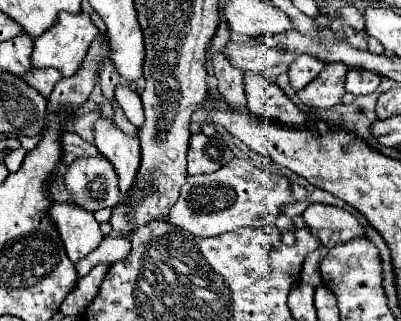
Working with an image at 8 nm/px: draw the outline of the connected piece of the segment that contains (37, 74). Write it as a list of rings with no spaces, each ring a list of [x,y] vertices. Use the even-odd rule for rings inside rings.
[[[35,69],[35,71],[29,71],[23,79],[25,79],[31,87],[39,89],[39,93],[43,93],[43,97],[49,97],[51,89],[55,87],[55,83],[57,83],[61,77],[63,77],[63,75],[61,75],[57,69]]]

